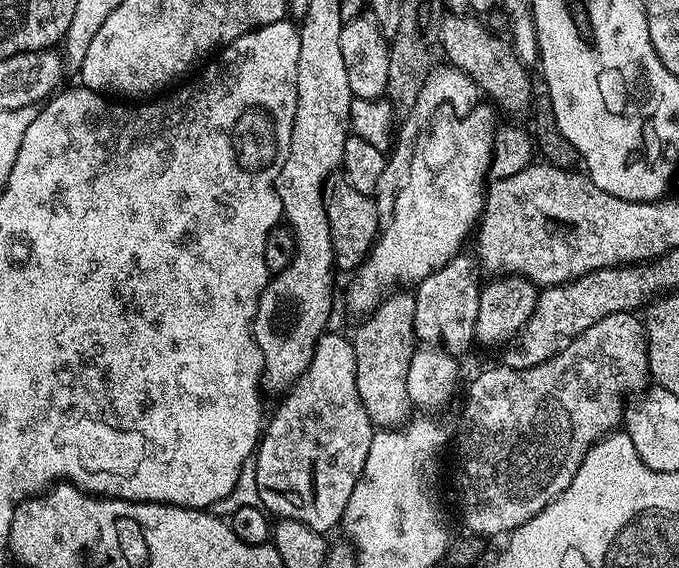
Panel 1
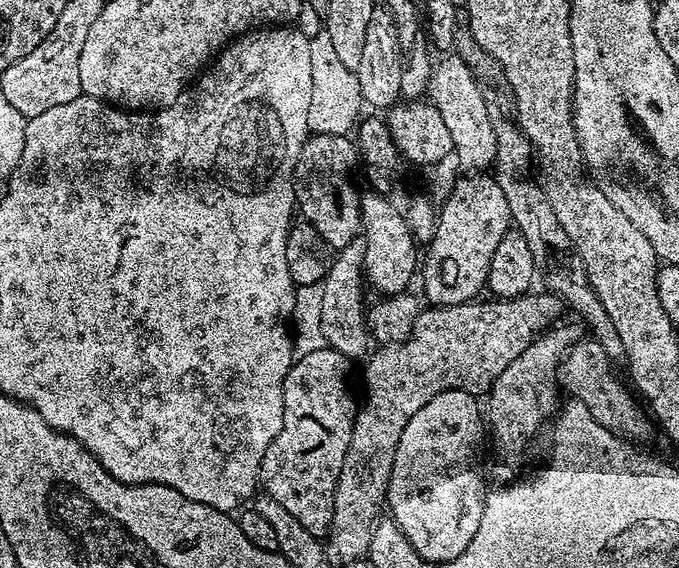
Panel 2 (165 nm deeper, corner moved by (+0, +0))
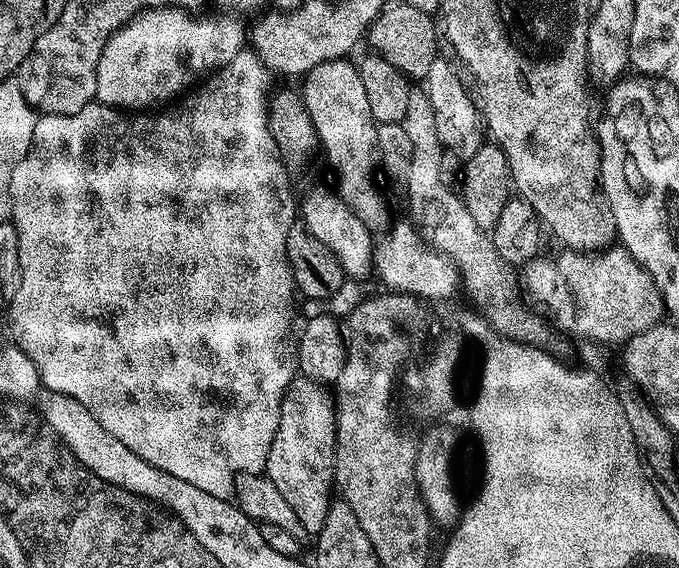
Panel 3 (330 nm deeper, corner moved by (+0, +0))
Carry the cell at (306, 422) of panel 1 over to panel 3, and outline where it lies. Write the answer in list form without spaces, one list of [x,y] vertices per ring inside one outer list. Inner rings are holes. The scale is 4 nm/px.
[[[300,378],[288,389],[280,407],[278,434],[270,446],[266,474],[286,498],[290,510],[298,514],[305,533],[320,532],[334,499],[336,478],[336,406],[327,387]]]

